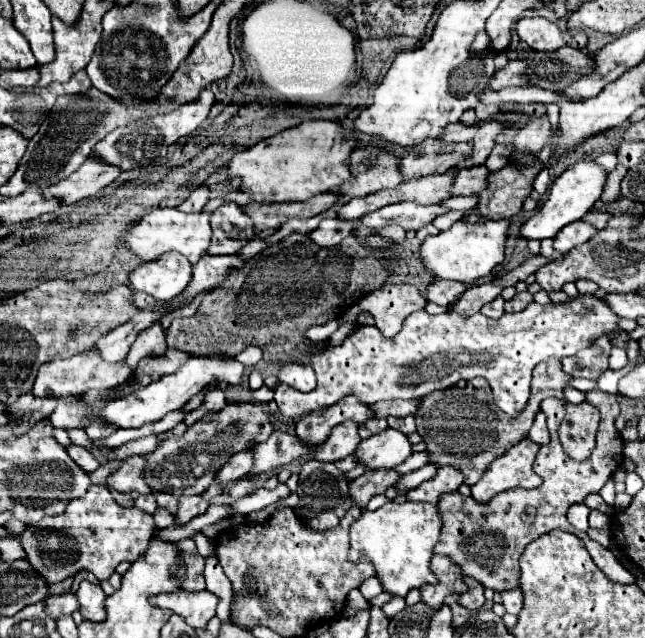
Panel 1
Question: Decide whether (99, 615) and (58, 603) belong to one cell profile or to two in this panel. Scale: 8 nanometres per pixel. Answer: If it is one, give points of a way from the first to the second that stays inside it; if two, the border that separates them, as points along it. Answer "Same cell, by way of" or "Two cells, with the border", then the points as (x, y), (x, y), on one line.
Two cells, with the border (76, 591), (76, 595), (79, 599), (80, 604), (80, 608), (78, 610)

